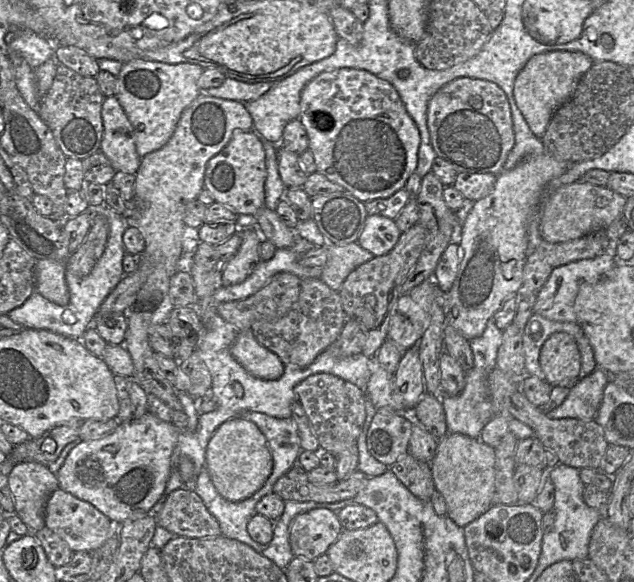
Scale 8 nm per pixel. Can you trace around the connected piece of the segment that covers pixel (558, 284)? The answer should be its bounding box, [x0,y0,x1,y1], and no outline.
[534,255,617,323]

